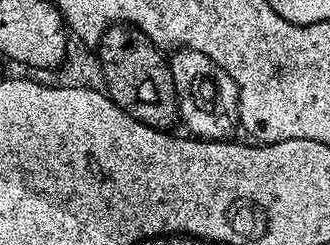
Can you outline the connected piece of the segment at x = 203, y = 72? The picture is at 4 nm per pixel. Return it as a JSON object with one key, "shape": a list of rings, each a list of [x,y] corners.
{"shape":[[[179,48],[171,51],[168,56],[168,63],[174,89],[178,95],[178,114],[181,123],[183,125],[186,123],[190,127],[188,129],[189,135],[203,140],[230,140],[233,137],[234,128],[236,132],[240,124],[238,118],[238,87],[234,79],[219,64],[212,62],[212,58],[208,58],[208,54],[200,54],[200,50]]]}

